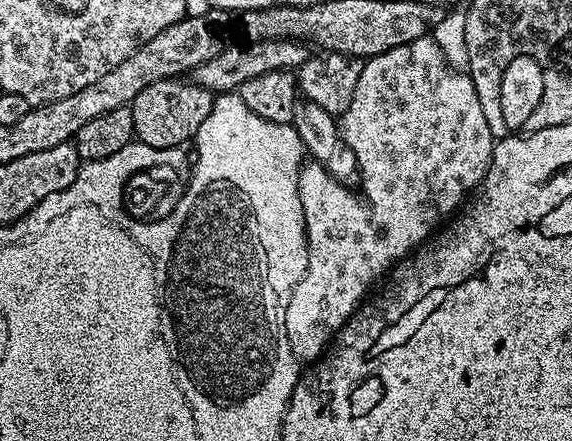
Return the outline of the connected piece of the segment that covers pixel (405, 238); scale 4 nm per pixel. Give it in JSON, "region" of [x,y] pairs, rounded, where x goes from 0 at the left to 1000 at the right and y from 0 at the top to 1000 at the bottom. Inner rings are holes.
{"region":[[[752,79],[729,86],[722,95],[708,95],[708,104],[673,113],[673,122],[647,129],[635,147],[631,177],[624,177],[624,204],[617,204],[617,231],[610,231],[610,249],[603,249],[589,274],[593,306],[600,311],[610,340],[622,351],[628,370],[628,406],[642,463],[635,454],[626,454],[614,438],[617,433],[608,420],[586,410],[558,370],[537,367],[524,381],[523,447],[530,478],[530,508],[537,515],[540,587],[535,619],[524,626],[523,642],[509,662],[509,683],[498,712],[498,744],[505,757],[505,785],[512,794],[517,816],[524,821],[556,816],[572,796],[579,773],[586,769],[586,760],[607,737],[615,717],[626,710],[631,692],[640,683],[635,678],[640,676],[642,660],[663,633],[668,637],[684,610],[696,601],[699,590],[717,583],[811,460],[808,454],[815,449],[816,435],[820,444],[836,429],[848,404],[853,376],[858,374],[858,342],[865,338],[865,317],[855,295],[855,277],[848,277],[848,249],[841,249],[841,231],[834,222],[834,204],[827,195],[822,170],[815,161],[788,152],[774,127],[771,104],[764,104],[764,95]]]}

